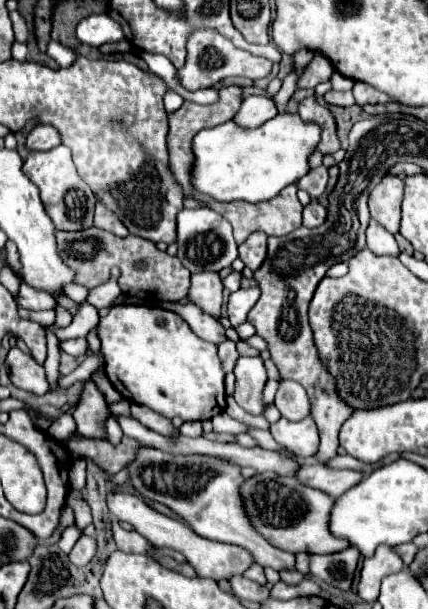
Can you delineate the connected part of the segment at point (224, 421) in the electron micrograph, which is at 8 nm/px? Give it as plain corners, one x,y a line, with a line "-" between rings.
221,412
219,416
215,416
211,422
213,422
213,430
215,430
215,432
241,434
241,432
247,432
247,430
249,430
249,426
247,426
247,424
233,420
233,418
231,418
229,414
225,414
225,412

